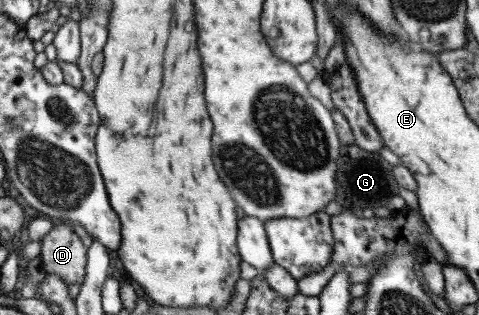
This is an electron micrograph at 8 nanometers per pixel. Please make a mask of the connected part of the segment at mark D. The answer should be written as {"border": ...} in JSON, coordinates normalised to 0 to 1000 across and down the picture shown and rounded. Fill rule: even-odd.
{"border":[[[129,705],[111,711],[81,768],[81,813],[98,879],[125,886],[134,902],[173,895],[182,787],[144,717]]]}

